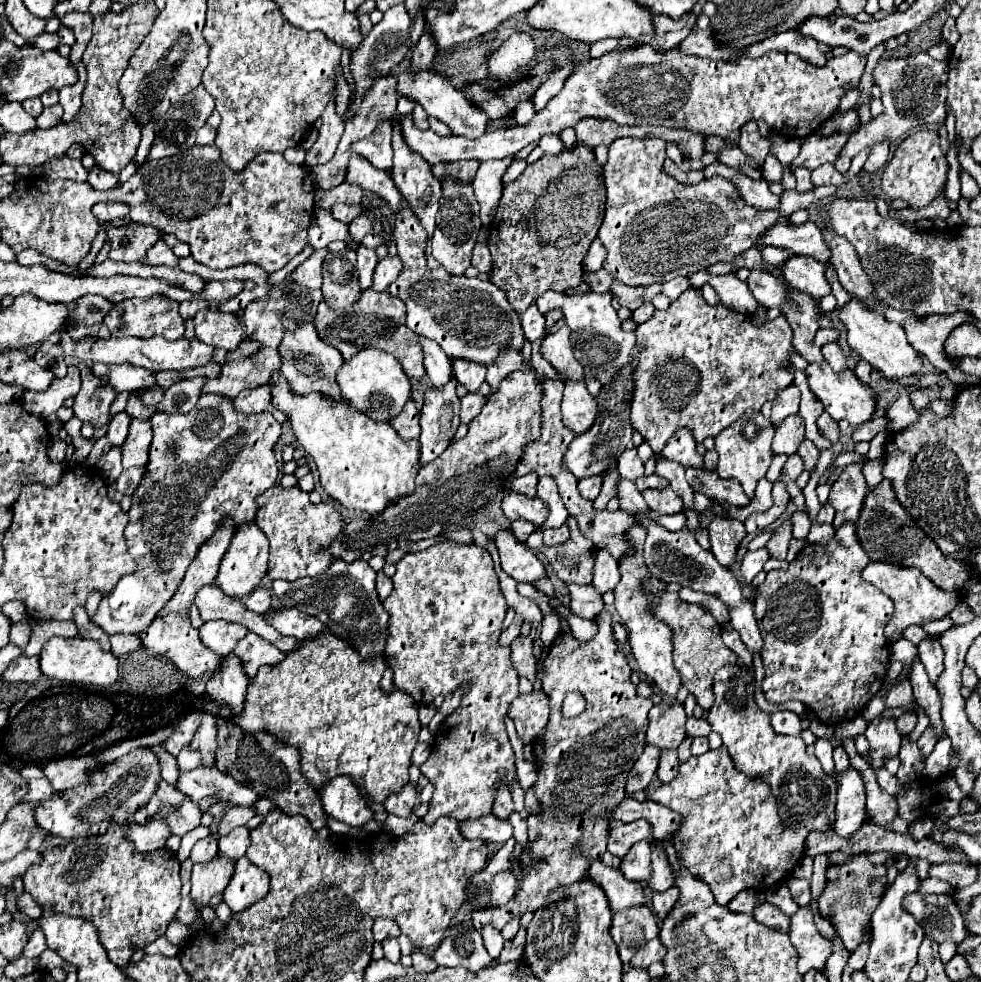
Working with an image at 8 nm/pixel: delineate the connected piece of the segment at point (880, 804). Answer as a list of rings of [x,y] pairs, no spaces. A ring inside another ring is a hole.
[[[852,738],[842,740],[841,744],[850,757],[851,765],[862,775],[862,781],[864,781],[864,787],[866,787],[866,811],[868,811],[868,817],[870,817],[868,821],[878,825],[878,827],[888,829],[898,815],[896,797],[888,795],[886,791],[882,791],[878,787],[876,773],[857,752]]]

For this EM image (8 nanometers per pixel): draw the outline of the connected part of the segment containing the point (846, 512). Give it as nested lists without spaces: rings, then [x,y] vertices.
[[[858,463],[846,465],[844,471],[840,473],[840,479],[830,489],[830,505],[836,509],[834,529],[842,527],[844,523],[856,521],[866,491],[868,485],[860,473],[860,465]]]

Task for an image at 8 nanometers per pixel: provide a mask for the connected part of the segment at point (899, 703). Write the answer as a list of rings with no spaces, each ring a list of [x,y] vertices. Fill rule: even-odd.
[[[896,681],[886,699],[888,699],[888,707],[902,707],[914,713],[914,693],[910,681]]]

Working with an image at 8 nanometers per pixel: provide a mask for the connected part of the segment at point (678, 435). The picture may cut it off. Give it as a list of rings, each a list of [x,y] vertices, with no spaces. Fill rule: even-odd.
[[[678,429],[662,449],[662,455],[682,463],[684,467],[702,467],[704,459],[696,453],[696,441],[690,429]]]

